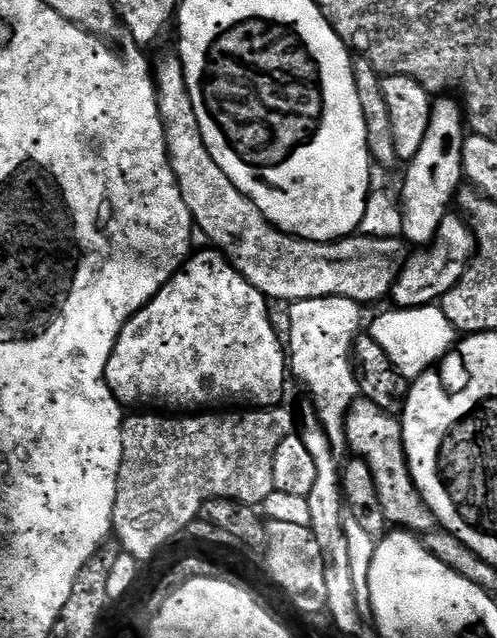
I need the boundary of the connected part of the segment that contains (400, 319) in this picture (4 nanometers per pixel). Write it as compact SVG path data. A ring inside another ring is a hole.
M442 305L418 306L412 310L390 309L377 315L372 322L370 319L369 333L377 344L381 344L381 348L385 348L389 360L393 360L393 364L408 380L419 378L444 356L452 353L457 342L457 331Z

